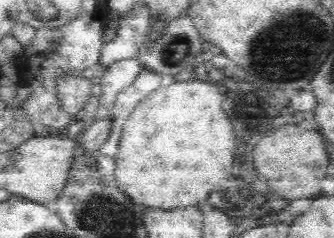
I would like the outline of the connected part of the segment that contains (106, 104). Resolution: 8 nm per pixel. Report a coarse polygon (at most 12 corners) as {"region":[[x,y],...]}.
{"region":[[136,58],[105,68],[96,120],[109,117],[118,94],[142,71]]}

